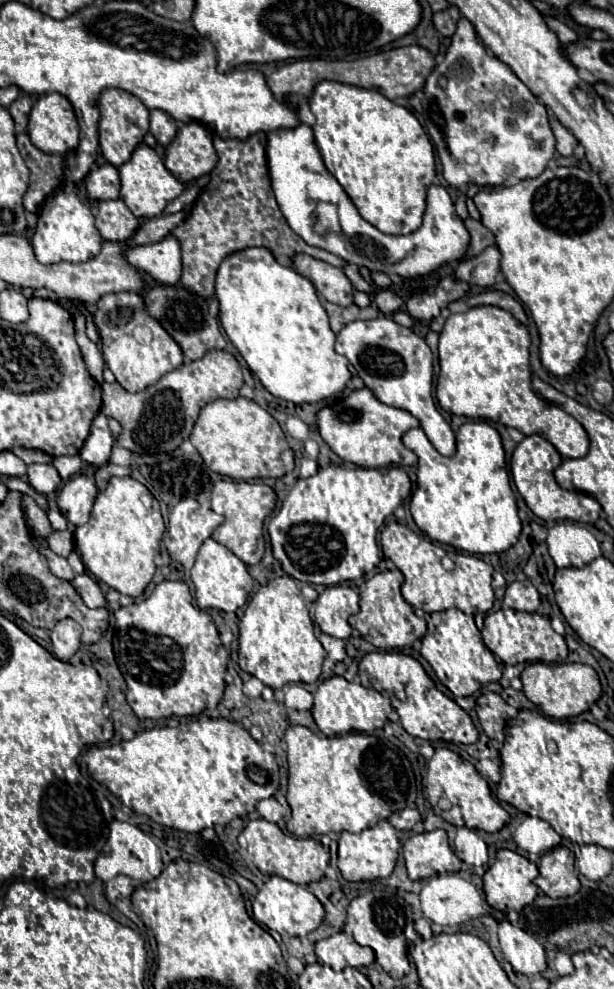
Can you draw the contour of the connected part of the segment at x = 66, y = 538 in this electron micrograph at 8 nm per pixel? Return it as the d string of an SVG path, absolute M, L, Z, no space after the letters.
M54 531L46 541L48 547L60 557L68 557L74 551L74 537L70 531Z

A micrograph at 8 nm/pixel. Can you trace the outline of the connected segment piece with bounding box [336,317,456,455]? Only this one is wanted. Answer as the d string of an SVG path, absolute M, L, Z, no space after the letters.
M386 317L352 321L336 335L336 353L354 365L366 387L372 389L382 403L412 413L440 455L452 455L456 451L454 431L438 413L432 397L432 351L422 337Z

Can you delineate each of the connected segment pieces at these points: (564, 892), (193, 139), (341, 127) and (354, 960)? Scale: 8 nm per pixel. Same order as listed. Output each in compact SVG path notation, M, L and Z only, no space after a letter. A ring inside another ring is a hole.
M556 847L548 853L544 853L538 861L540 875L536 877L536 885L548 895L548 897L570 897L580 889L580 881L574 873L574 853L566 847Z
M200 123L180 125L174 141L166 147L164 165L180 181L192 183L202 175L208 175L216 165L216 149L212 145L212 133Z
M322 81L314 87L314 93L310 97L310 109L316 117L316 125L312 129L324 165L338 179L360 215L382 233L408 235L416 231L422 225L426 191L436 175L434 147L416 115L408 107L396 105L374 89L360 89L336 81Z
M344 931L318 941L316 955L321 963L332 967L334 971L342 971L344 967L366 967L374 963L372 949L358 945Z

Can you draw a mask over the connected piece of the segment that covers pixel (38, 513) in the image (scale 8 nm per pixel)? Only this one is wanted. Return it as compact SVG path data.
M28 495L22 497L22 505L24 505L24 513L26 513L26 519L28 519L28 527L30 531L36 535L36 537L48 537L48 533L52 533L52 527L50 527L50 521L46 517L46 513L36 505L36 501Z

